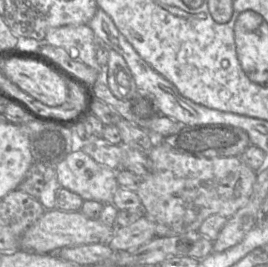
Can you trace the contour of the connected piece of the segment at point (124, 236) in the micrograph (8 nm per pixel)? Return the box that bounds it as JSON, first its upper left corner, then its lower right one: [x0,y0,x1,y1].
[108,216,156,251]

